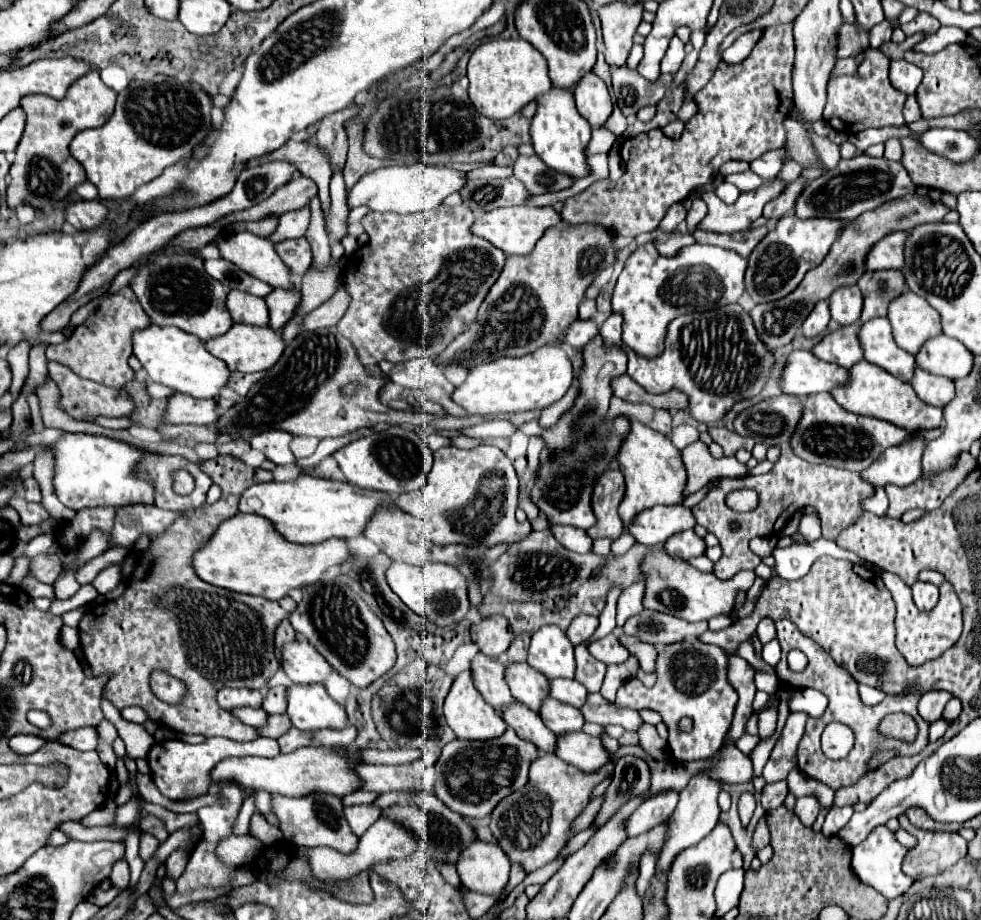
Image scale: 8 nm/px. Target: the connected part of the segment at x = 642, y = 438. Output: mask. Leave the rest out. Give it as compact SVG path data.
M630 418L630 422L632 422L630 438L624 440L624 446L620 448L618 454L620 470L626 476L626 494L620 504L620 518L626 528L642 510L648 510L658 504L682 504L688 482L680 450L670 442L670 438L640 424L634 418Z

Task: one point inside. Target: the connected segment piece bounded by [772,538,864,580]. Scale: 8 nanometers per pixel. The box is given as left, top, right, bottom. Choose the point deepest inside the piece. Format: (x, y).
(792, 562)

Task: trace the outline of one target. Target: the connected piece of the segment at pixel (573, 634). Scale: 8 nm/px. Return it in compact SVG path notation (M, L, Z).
M586 614L584 616L576 616L570 622L570 626L566 630L566 636L576 646L576 644L584 642L586 638L590 638L594 634L596 626L598 626L598 618L592 618L592 616L586 616Z

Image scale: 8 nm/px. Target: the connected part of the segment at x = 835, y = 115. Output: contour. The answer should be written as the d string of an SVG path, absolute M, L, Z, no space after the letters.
M868 48L862 52L864 60L858 64L858 76L862 80L856 80L854 76L832 76L828 80L828 102L824 110L826 122L842 132L842 122L850 128L850 132L860 132L866 128L884 128L884 126L902 126L902 106L906 100L906 94L896 90L890 84L888 78L888 66L890 58L880 48Z

